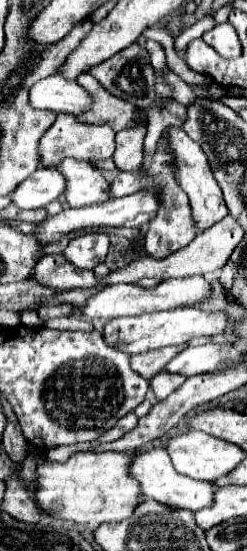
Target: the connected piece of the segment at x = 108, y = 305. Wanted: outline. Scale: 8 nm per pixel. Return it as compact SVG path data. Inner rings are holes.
M187 276L187 278L169 278L157 284L155 288L141 288L137 284L113 284L97 292L87 300L81 308L87 318L97 320L113 320L119 316L141 316L161 310L173 310L179 306L191 306L195 302L203 302L211 296L211 284L203 276Z

